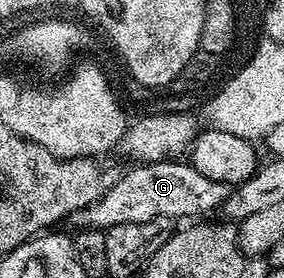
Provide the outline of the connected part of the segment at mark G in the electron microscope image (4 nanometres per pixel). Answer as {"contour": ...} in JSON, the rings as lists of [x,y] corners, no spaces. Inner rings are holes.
{"contour":[[[188,161],[144,163],[131,168],[131,171],[119,174],[95,203],[74,212],[72,223],[75,223],[75,228],[105,229],[132,221],[152,221],[152,217],[190,221],[195,217],[209,216],[206,215],[209,211],[218,211],[232,190],[229,183],[217,183],[204,177],[204,173],[196,173],[196,169]]]}

